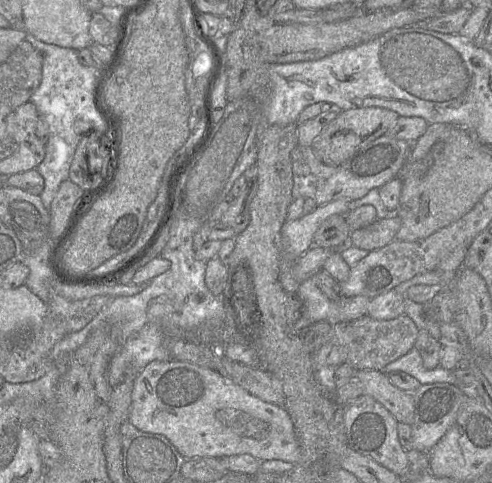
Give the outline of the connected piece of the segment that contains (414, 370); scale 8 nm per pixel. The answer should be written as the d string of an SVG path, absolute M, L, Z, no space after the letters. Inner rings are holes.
M412 348L408 353L388 364L383 372L401 371L414 377L421 385L433 383L448 383L458 385L453 371L448 371L438 366L432 370L426 369L422 364L422 358L416 348Z

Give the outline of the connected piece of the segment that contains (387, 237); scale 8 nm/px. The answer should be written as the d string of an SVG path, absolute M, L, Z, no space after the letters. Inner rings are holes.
M392 214L388 218L377 219L369 226L352 231L349 244L369 252L377 250L396 239L400 227L401 219Z

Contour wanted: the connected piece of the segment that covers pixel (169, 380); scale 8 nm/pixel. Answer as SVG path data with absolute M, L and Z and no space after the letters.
M154 360L136 375L131 399L129 422L141 431L165 436L186 459L238 454L250 454L260 461L280 459L293 464L300 459L299 441L287 410L252 395L214 369L187 361Z

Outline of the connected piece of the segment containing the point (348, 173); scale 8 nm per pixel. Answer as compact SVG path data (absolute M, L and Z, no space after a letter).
M382 135L359 149L342 164L329 166L316 156L311 146L297 144L291 154L293 198L311 198L316 203L316 206L339 199L349 202L358 200L364 197L370 190L380 189L398 176L400 169L408 158L411 146L412 143L407 140Z

